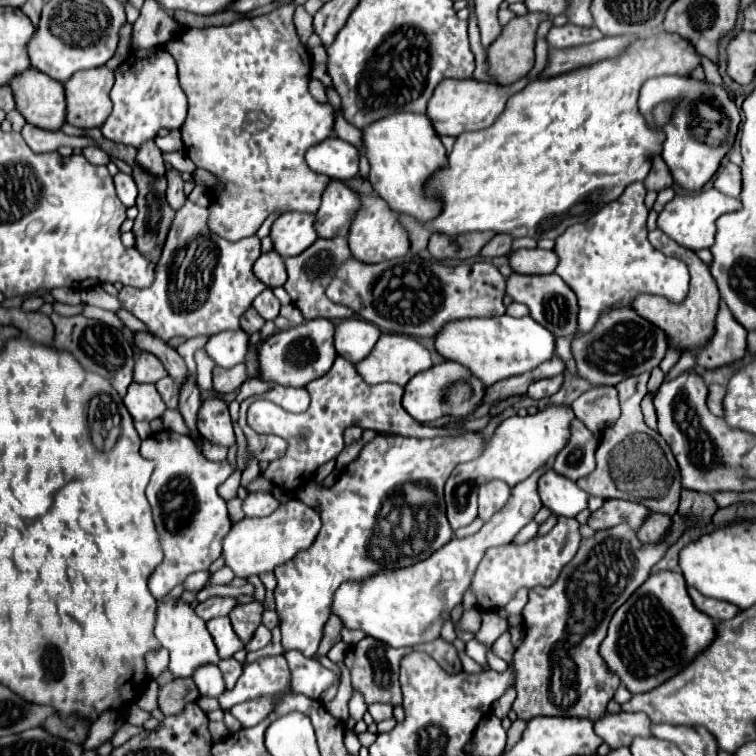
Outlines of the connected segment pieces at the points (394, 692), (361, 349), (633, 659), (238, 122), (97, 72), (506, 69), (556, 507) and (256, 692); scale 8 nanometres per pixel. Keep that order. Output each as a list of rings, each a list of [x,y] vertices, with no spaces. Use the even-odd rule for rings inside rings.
[[[366,636],[364,640],[356,642],[354,646],[350,646],[346,650],[344,664],[350,670],[352,688],[364,696],[364,702],[368,702],[368,706],[376,704],[376,702],[398,706],[402,702],[402,692],[400,692],[400,684],[398,684],[398,668],[400,668],[402,656],[406,656],[408,652],[410,652],[410,648],[392,648],[386,642],[380,642],[370,636]]]
[[[348,318],[336,326],[334,346],[338,356],[348,358],[350,362],[356,364],[370,354],[380,334],[382,332],[378,326],[372,326],[370,322],[364,322],[358,318]]]
[[[660,570],[636,590],[612,616],[600,656],[632,694],[648,692],[690,664],[714,638],[714,622],[700,614],[686,592],[680,572]]]
[[[288,4],[288,6],[280,6],[278,10],[266,14],[266,16],[256,16],[256,18],[244,18],[244,20],[238,20],[234,24],[228,24],[228,26],[212,26],[212,28],[186,28],[182,30],[180,34],[176,34],[176,38],[172,38],[170,42],[164,44],[164,50],[168,50],[172,54],[172,58],[176,60],[176,66],[178,66],[178,82],[188,98],[188,114],[186,114],[186,120],[184,120],[184,126],[180,126],[180,132],[182,132],[182,142],[184,142],[184,150],[188,154],[188,158],[196,164],[196,168],[202,168],[202,170],[208,170],[210,174],[214,174],[218,178],[218,186],[212,188],[210,192],[210,218],[208,218],[208,228],[230,240],[230,242],[236,242],[240,238],[246,238],[246,236],[252,236],[256,234],[256,230],[262,226],[262,222],[274,214],[274,212],[306,212],[306,214],[314,214],[320,206],[320,198],[322,198],[322,192],[328,184],[328,176],[322,176],[322,174],[314,174],[306,160],[304,160],[304,152],[326,140],[330,134],[332,134],[332,124],[334,124],[334,118],[332,118],[332,106],[330,104],[318,104],[310,92],[308,92],[308,82],[310,82],[310,76],[304,74],[304,70],[312,70],[312,56],[310,52],[300,44],[300,38],[296,34],[296,28],[294,28],[294,22],[292,22],[292,16],[294,16],[294,4]]]
[[[98,66],[92,70],[82,70],[76,72],[66,84],[66,118],[68,124],[78,126],[78,128],[98,128],[104,124],[108,114],[112,112],[112,102],[110,102],[110,90],[114,82],[114,72],[108,70],[106,66]]]
[[[528,12],[526,16],[516,16],[510,20],[502,34],[494,40],[494,44],[488,48],[488,64],[490,64],[490,74],[496,78],[498,84],[514,84],[516,80],[524,78],[532,66],[534,66],[534,44],[536,44],[536,30],[540,22],[552,20],[552,16],[540,14],[540,12]]]
[[[548,470],[538,480],[538,496],[542,504],[556,516],[574,518],[588,504],[588,494],[576,486],[574,480]]]
[[[284,656],[260,658],[244,666],[244,672],[238,678],[236,686],[232,690],[226,690],[226,694],[221,694],[218,702],[222,710],[230,710],[236,704],[256,696],[286,692],[288,682],[290,682],[290,672]]]

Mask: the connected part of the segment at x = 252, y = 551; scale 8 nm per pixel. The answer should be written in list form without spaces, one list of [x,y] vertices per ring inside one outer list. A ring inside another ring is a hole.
[[[290,500],[270,516],[242,518],[240,522],[236,522],[222,542],[222,554],[236,576],[246,578],[250,574],[262,574],[274,570],[282,562],[292,560],[300,550],[308,550],[308,546],[312,546],[312,542],[316,540],[320,526],[322,522],[314,508],[306,506],[300,500]]]

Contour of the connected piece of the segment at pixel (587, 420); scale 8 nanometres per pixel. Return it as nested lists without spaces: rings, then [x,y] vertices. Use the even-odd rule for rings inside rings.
[[[596,386],[584,392],[576,402],[572,402],[572,410],[580,422],[600,438],[608,426],[616,422],[620,416],[618,392],[614,386]]]

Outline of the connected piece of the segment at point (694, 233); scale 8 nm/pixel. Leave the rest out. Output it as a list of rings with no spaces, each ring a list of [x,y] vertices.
[[[706,188],[706,190],[700,190],[700,192],[690,194],[690,196],[674,196],[674,200],[668,202],[666,208],[660,212],[660,216],[658,216],[658,228],[666,236],[670,236],[672,240],[676,240],[678,244],[684,244],[686,248],[692,248],[692,250],[710,248],[714,244],[714,234],[716,234],[714,222],[722,214],[736,212],[740,208],[742,206],[740,206],[738,198],[724,196],[716,188]]]

